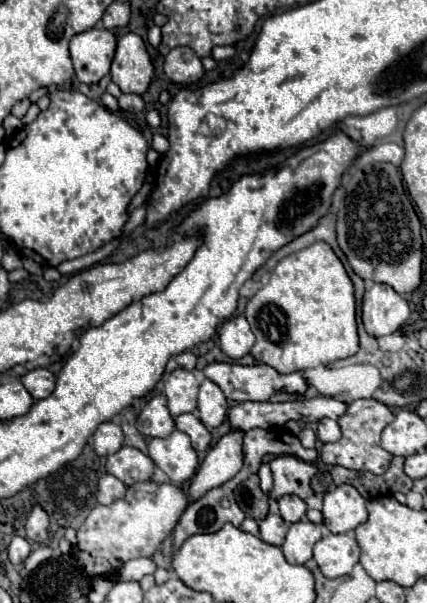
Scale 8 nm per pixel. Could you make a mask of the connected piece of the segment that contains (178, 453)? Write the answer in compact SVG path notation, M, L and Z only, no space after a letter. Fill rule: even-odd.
M175 429L169 437L151 439L149 457L175 485L191 479L199 467L199 457L191 445L189 435L179 429Z

